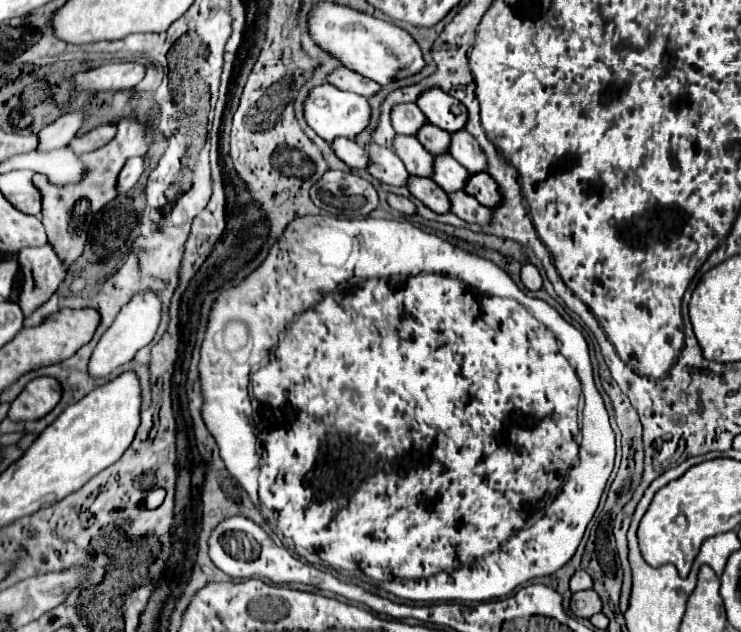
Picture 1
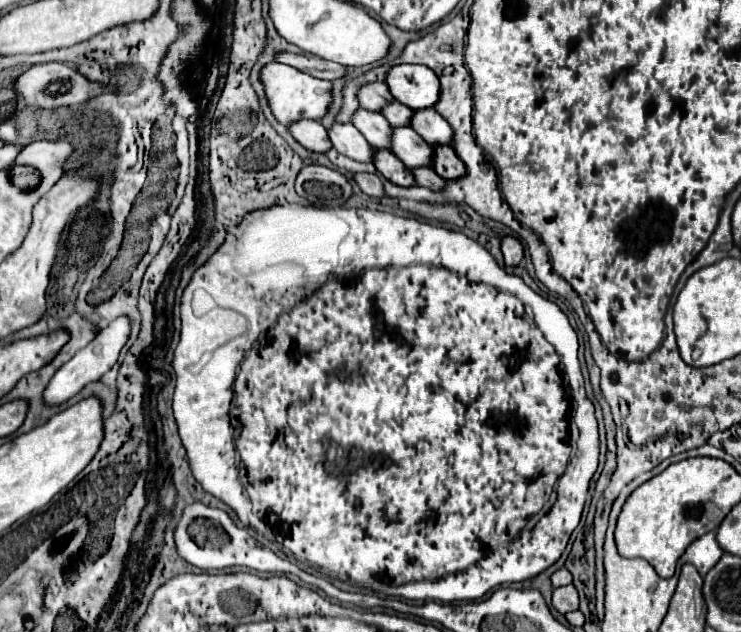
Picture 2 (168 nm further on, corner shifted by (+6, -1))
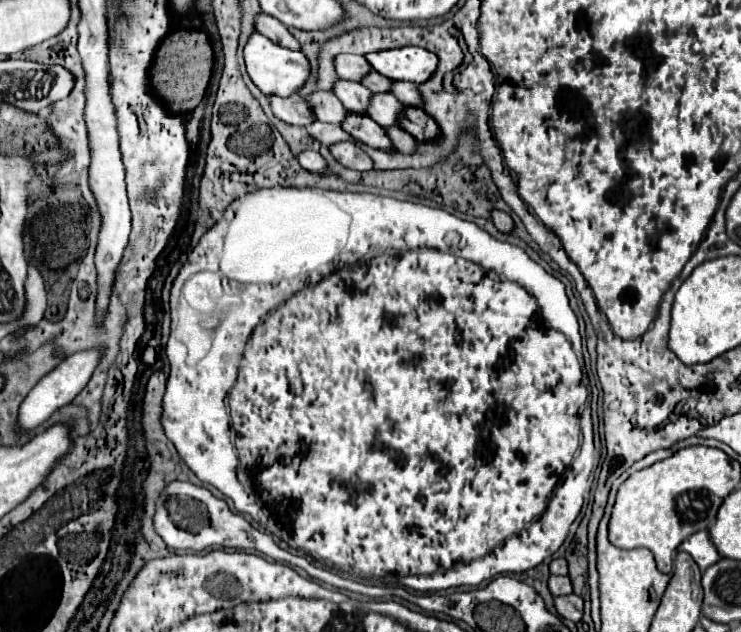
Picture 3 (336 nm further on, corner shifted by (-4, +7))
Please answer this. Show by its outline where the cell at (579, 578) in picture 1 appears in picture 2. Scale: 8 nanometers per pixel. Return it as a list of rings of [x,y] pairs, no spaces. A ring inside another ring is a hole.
[[[561,568],[561,570],[557,570],[557,572],[551,576],[551,582],[553,582],[555,588],[567,586],[567,584],[573,582],[573,574],[571,574],[567,568]]]

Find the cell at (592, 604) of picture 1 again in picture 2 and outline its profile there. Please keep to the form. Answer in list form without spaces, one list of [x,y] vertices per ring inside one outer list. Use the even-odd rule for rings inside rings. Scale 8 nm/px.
[[[573,584],[563,586],[563,588],[555,588],[553,590],[553,606],[561,614],[579,610],[579,594],[577,594],[577,588]]]

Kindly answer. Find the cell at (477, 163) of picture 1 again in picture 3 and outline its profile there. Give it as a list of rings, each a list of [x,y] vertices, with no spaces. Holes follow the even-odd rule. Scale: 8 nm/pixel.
[[[391,80],[391,94],[395,94],[403,106],[419,106],[421,108],[421,98],[419,90],[415,88],[413,82],[403,82],[403,80]]]

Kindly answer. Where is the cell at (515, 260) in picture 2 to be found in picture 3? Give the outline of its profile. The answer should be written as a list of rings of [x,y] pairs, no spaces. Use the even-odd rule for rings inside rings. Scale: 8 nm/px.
[[[491,210],[491,222],[495,224],[497,230],[501,232],[511,232],[513,230],[513,220],[509,214],[501,212],[501,210]]]

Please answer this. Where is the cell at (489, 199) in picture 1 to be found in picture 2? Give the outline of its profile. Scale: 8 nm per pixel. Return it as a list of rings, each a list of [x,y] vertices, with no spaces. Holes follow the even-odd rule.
[[[435,146],[435,172],[445,180],[457,180],[465,176],[465,164],[461,164],[459,156],[449,146]]]

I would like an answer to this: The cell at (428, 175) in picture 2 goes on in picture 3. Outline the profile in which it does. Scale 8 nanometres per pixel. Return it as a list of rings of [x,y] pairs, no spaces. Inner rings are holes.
[[[399,126],[385,128],[385,132],[387,132],[387,136],[391,138],[391,142],[395,144],[395,148],[399,152],[411,152],[411,150],[415,150],[415,138],[411,138],[403,128],[399,128]]]

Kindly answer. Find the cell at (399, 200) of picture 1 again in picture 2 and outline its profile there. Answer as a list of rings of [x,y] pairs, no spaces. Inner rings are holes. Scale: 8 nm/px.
[[[357,174],[355,180],[357,180],[357,184],[361,186],[361,190],[367,196],[371,196],[371,198],[383,198],[383,196],[387,196],[377,174]]]

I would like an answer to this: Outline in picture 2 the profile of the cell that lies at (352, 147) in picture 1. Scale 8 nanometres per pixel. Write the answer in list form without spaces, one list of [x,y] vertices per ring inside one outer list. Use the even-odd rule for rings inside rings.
[[[301,120],[289,126],[291,134],[299,144],[309,148],[311,152],[329,152],[333,146],[329,144],[329,132],[319,122],[313,120]]]

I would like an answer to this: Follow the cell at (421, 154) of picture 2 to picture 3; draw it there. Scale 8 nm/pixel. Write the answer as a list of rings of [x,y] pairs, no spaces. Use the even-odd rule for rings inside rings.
[[[391,92],[373,94],[371,104],[367,108],[369,118],[373,118],[381,126],[389,126],[389,124],[397,126],[397,118],[401,116],[401,110],[403,110],[403,104]]]

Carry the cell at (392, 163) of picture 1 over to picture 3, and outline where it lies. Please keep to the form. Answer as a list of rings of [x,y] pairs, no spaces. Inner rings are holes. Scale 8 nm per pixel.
[[[317,90],[309,96],[309,104],[311,110],[315,114],[317,120],[321,122],[333,122],[333,124],[341,124],[345,118],[345,108],[343,104],[339,104],[339,98],[333,92],[325,92],[325,90]]]

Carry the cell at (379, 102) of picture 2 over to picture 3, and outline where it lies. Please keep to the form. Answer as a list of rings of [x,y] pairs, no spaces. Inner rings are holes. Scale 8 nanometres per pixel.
[[[339,54],[333,58],[333,64],[335,64],[335,72],[341,78],[355,80],[355,82],[359,82],[361,76],[365,76],[367,72],[373,70],[373,68],[369,68],[369,64],[365,62],[363,56],[353,56],[353,54]]]

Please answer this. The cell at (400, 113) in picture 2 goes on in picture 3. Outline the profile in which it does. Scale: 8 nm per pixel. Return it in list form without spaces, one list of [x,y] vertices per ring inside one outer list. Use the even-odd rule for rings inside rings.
[[[371,70],[369,74],[365,74],[363,78],[361,78],[361,84],[367,84],[367,88],[371,90],[371,92],[389,92],[389,80],[385,78],[385,76],[379,76],[379,72],[375,72],[375,70]]]

